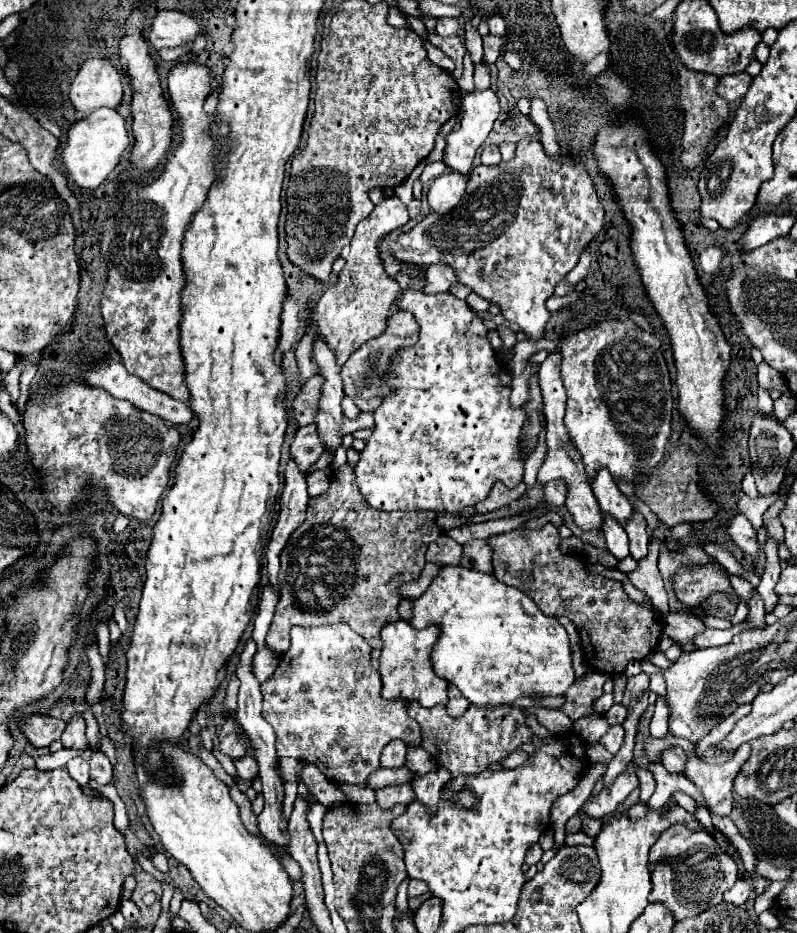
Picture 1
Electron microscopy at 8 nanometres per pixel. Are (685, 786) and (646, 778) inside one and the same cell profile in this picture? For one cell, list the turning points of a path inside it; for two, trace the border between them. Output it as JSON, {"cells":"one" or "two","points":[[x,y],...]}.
{"cells":"two","points":[[646,769],[653,774],[656,782],[655,791],[646,803]]}

